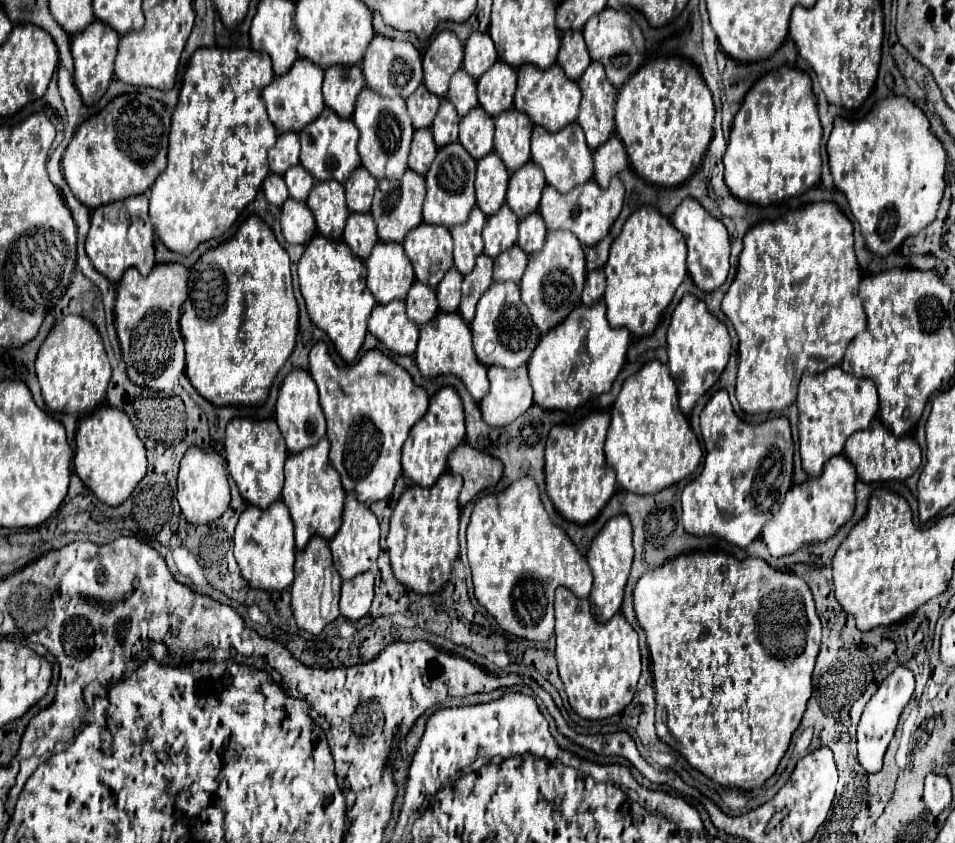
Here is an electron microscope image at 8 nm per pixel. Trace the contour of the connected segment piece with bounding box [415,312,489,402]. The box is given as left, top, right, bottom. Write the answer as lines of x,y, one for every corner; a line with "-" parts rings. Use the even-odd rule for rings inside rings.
439,312
433,322
427,322
419,328
419,344
415,352
415,362
419,372
425,378
435,378
441,374
453,374
461,378
465,388
469,390
471,398
475,402
481,402
483,396
489,392
489,380
487,380
487,368
477,362
477,356
471,348
471,330
469,324
459,316
459,312

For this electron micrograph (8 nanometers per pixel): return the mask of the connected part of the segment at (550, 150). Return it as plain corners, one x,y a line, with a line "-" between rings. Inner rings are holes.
577,122
559,132
549,132
543,126
535,126
531,136
531,160
543,168
547,184
561,192
569,192
573,186
585,184
593,178
593,152
589,150
583,130

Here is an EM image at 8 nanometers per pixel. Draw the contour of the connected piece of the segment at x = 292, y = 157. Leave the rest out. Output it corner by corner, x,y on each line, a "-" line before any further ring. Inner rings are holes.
279,134
275,148
269,150
269,166
273,174
283,176
291,166
299,164
299,136

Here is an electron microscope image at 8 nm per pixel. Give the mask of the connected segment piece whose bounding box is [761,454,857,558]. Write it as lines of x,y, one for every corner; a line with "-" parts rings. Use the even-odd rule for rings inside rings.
839,454
825,464
821,478
809,478
807,482
793,486
785,496
781,510
763,526
761,540
769,548
769,554
781,558
797,552
805,544
819,544
833,538
855,512
855,482
857,472
853,470
853,464

